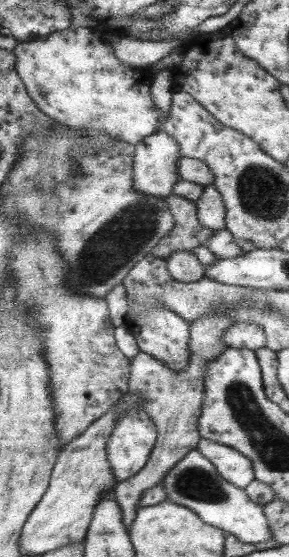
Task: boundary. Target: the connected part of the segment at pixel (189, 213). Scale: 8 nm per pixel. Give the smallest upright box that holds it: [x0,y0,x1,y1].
[151,192,215,260]

